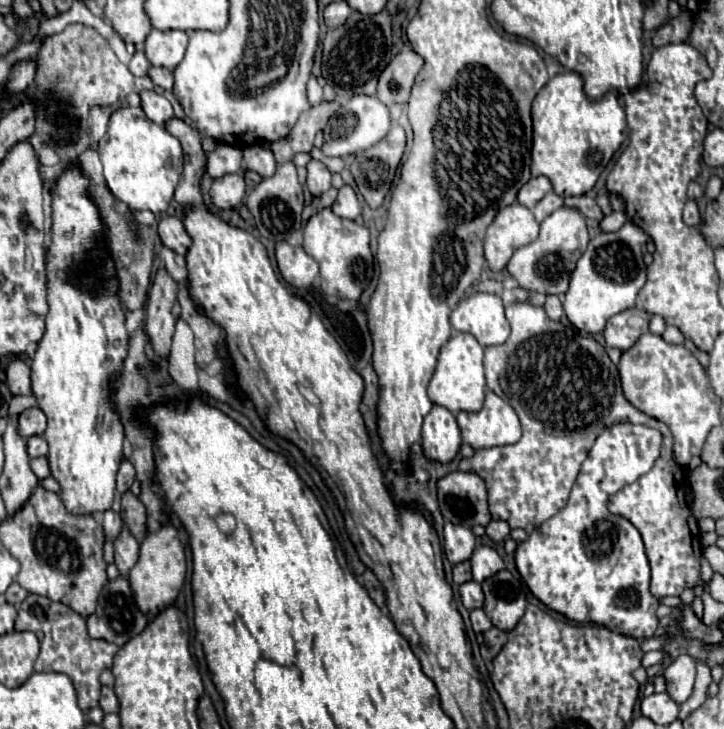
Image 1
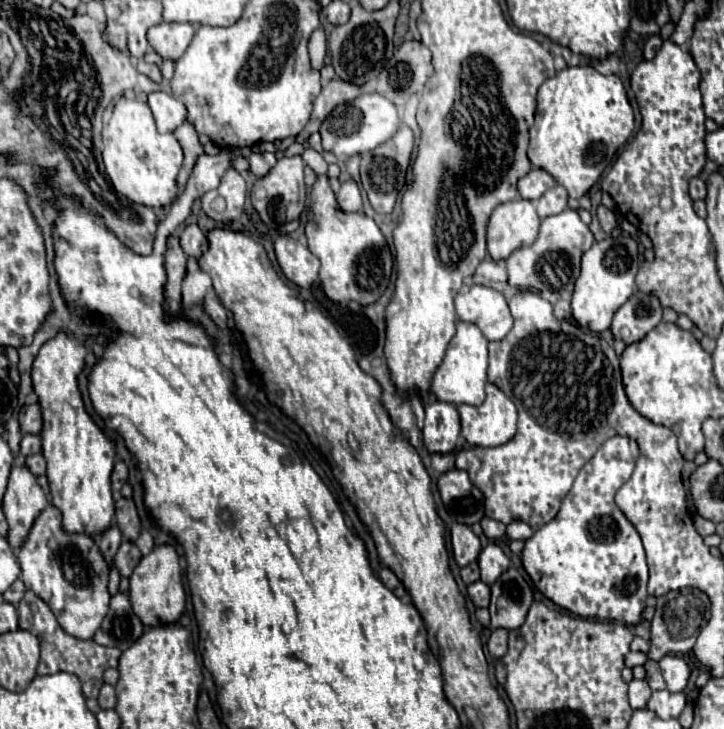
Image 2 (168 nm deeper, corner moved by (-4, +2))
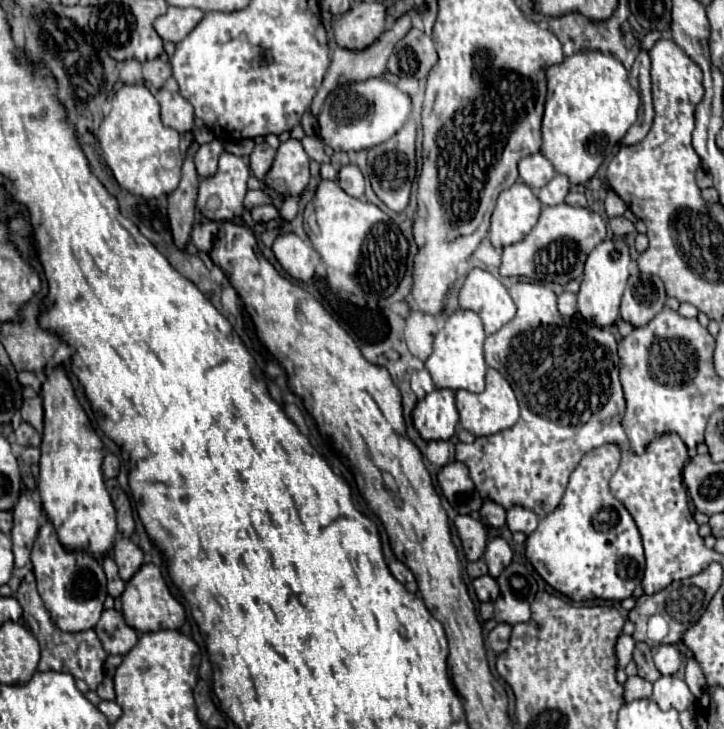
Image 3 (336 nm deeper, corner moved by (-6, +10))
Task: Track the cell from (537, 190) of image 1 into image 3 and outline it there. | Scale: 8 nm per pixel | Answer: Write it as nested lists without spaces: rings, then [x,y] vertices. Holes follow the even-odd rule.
[[[537,152],[519,162],[519,176],[529,188],[539,190],[541,186],[545,186],[545,182],[555,176],[555,168],[543,154]]]

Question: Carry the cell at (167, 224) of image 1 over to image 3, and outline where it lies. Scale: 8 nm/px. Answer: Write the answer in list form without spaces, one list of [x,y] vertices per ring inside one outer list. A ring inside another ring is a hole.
[[[205,222],[193,228],[191,240],[199,252],[211,252],[215,236],[217,236],[217,222]]]

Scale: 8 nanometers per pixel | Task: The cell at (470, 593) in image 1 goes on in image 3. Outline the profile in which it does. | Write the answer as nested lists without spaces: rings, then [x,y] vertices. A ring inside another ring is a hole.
[[[481,576],[473,580],[473,588],[481,602],[493,602],[499,596],[499,586],[491,576]]]

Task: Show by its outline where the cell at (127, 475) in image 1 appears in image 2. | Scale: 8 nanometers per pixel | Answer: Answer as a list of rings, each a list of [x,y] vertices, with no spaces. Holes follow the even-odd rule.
[[[117,460],[117,462],[115,462],[113,476],[111,476],[111,480],[113,480],[113,490],[115,490],[115,492],[121,490],[121,486],[123,486],[125,480],[127,480],[127,476],[129,476],[129,470],[127,470],[125,462],[123,462],[123,460]]]

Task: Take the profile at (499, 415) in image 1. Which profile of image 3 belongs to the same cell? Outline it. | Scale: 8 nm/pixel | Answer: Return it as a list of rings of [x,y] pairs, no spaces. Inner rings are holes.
[[[487,368],[485,380],[487,380],[487,386],[481,394],[475,394],[475,392],[469,392],[469,390],[457,390],[455,392],[455,404],[457,404],[457,410],[459,410],[461,424],[473,436],[497,434],[501,430],[511,428],[519,420],[519,404],[517,404],[517,398],[513,394],[511,386],[507,384],[507,380],[495,368]]]

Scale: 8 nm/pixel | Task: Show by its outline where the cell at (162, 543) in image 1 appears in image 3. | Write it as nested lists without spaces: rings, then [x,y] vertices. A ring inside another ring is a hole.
[[[143,564],[141,570],[125,584],[125,592],[121,594],[123,602],[123,616],[125,622],[135,628],[137,632],[157,632],[157,630],[177,630],[185,620],[183,606],[171,596],[161,570],[153,564]]]

